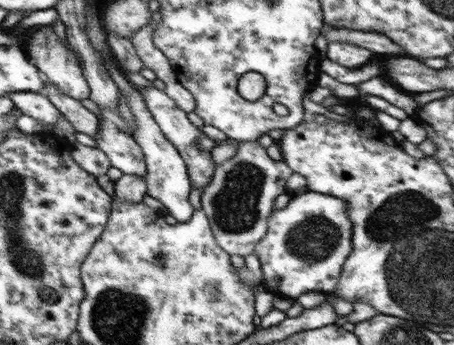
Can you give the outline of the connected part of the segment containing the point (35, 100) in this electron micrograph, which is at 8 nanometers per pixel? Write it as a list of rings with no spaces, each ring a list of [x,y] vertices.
[[[11,92],[8,98],[22,111],[43,124],[42,134],[50,134],[58,122],[61,112],[49,101],[43,92]]]

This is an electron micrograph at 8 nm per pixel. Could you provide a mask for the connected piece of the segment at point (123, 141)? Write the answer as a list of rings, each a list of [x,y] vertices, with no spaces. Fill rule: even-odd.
[[[99,118],[97,148],[102,150],[112,167],[123,174],[133,174],[143,178],[148,173],[148,164],[141,146],[130,134],[126,134],[109,120]]]

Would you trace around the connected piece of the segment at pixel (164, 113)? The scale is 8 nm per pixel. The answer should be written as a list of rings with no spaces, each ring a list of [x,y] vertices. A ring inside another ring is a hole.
[[[138,86],[137,88],[143,94],[147,109],[151,116],[154,117],[156,124],[158,124],[164,136],[175,146],[180,157],[185,161],[193,188],[204,190],[212,182],[212,174],[215,174],[214,168],[216,168],[216,164],[212,160],[212,148],[216,146],[216,142],[206,136],[206,133],[203,133],[198,127],[192,125],[186,115],[187,112],[182,110],[168,95],[158,93],[158,90],[152,86]]]

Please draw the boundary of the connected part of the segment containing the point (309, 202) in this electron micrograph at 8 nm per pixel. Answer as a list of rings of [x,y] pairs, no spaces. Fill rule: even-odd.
[[[306,191],[301,195],[292,195],[288,204],[282,209],[273,210],[268,217],[266,234],[254,247],[263,272],[262,284],[273,295],[278,294],[293,300],[306,293],[333,292],[350,252],[353,251],[353,222],[348,218],[345,200],[336,196]]]

